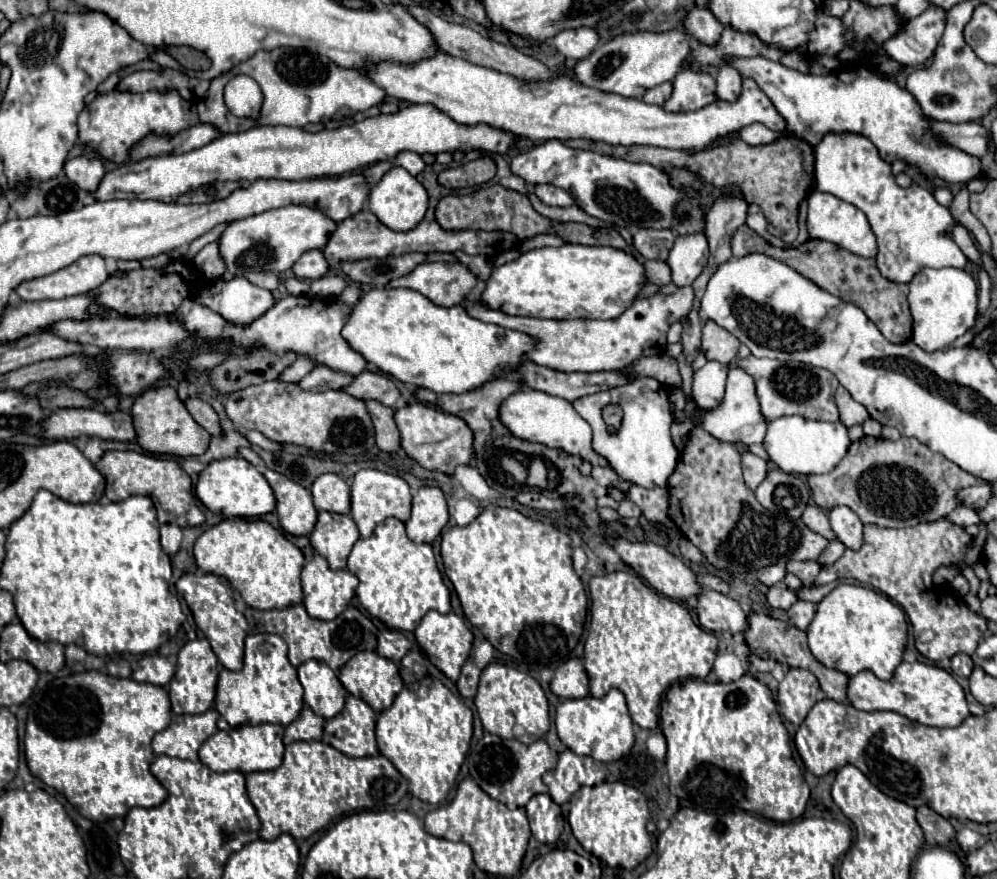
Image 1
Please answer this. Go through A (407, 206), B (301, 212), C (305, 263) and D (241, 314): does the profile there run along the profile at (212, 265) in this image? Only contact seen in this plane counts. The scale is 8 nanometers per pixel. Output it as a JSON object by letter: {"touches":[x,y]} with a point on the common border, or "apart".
{"A":"apart","B":{"touches":[222,258]},"C":"apart","D":{"touches":[216,278]}}

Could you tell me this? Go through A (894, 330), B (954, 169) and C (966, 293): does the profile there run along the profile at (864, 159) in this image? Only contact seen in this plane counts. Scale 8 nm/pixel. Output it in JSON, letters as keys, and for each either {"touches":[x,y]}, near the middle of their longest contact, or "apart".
{"A":{"touches":[887,277]},"B":{"touches":[860,135]},"C":{"touches":[937,267]}}

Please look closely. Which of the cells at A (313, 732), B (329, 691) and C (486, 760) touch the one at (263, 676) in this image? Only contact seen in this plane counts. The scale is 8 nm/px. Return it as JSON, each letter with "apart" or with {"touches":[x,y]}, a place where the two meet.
{"A":{"touches":[296,718]},"B":{"touches":[300,685]},"C":"apart"}

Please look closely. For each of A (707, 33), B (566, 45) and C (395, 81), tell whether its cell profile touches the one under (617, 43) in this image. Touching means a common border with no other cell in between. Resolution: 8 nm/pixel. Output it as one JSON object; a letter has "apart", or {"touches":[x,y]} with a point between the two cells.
{"A":{"touches":[687,33]},"B":{"touches":[587,55]},"C":{"touches":[602,90]}}

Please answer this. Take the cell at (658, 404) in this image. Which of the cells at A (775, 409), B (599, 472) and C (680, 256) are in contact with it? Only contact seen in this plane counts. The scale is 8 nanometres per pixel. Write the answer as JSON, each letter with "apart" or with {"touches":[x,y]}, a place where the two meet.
{"A":"apart","B":{"touches":[618,474]},"C":"apart"}

